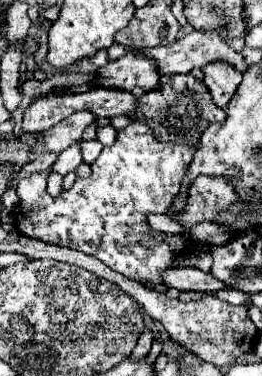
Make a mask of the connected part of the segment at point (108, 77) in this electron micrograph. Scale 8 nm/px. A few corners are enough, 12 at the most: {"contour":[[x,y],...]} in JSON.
{"contour":[[124,55],[98,69],[102,87],[136,97],[160,87],[150,59]]}

